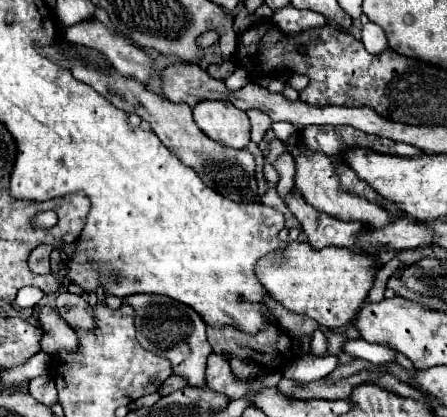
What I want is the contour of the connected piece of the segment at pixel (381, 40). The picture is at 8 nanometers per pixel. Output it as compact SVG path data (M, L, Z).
M366 23L362 27L362 43L370 53L382 53L388 47L382 27L378 27L376 23Z

